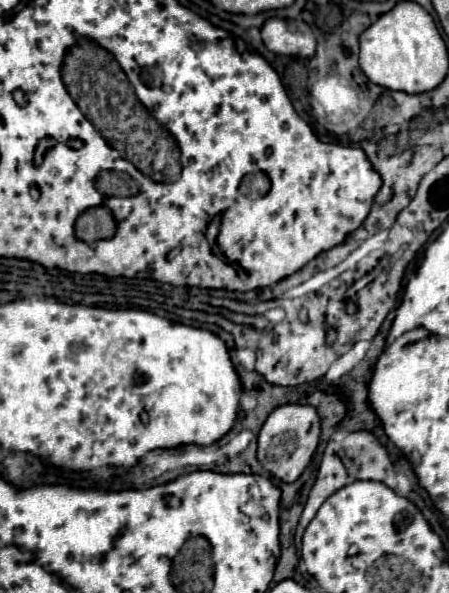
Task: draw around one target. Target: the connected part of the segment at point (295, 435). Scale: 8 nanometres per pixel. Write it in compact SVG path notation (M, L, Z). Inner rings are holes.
M299 404L279 406L269 414L259 432L257 460L277 480L295 482L311 462L311 456L319 444L319 434L321 434L319 416L313 406L299 406Z

